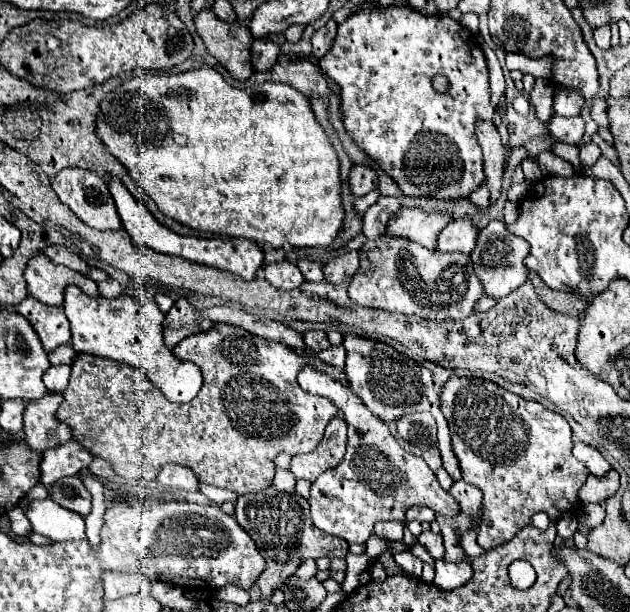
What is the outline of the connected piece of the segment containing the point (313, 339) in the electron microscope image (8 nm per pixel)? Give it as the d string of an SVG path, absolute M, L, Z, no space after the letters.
M307 331L307 333L303 335L303 339L305 339L307 347L311 349L311 353L315 353L315 355L331 347L331 343L329 343L325 331Z

